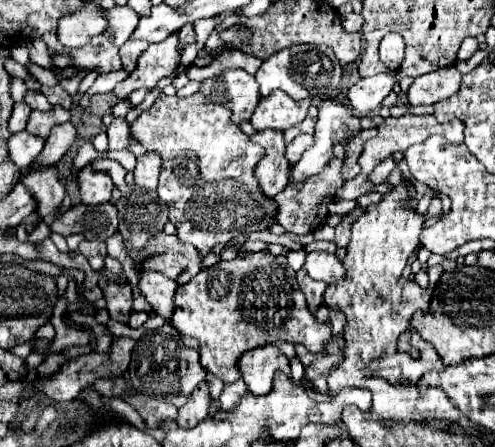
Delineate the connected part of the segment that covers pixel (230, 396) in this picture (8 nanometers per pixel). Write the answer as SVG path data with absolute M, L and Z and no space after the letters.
M236 380L232 384L226 384L220 396L220 408L234 408L234 404L238 404L238 400L248 392L244 380Z

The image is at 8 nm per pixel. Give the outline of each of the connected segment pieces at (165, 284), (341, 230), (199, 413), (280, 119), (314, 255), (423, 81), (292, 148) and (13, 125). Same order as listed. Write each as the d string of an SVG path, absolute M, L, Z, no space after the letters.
M142 272L138 288L144 294L146 302L152 306L154 314L170 320L172 316L172 298L174 288L178 284L166 276L160 276L160 272Z
M354 210L354 212L348 214L348 216L344 216L344 218L342 218L342 224L336 228L334 244L336 244L338 248L348 246L348 240L350 240L350 226L352 226L352 220L356 218L356 212L358 212L358 210Z
M204 380L194 388L188 402L178 410L178 418L176 418L178 426L194 428L208 416L208 408L210 408L210 388L208 388L208 382Z
M274 90L270 96L260 98L250 122L256 130L276 128L286 130L290 126L300 124L306 118L306 110L312 104L312 98L294 100L286 92Z
M310 252L304 268L312 280L324 280L328 284L340 280L346 274L338 256L328 252Z
M454 66L438 68L430 74L418 76L418 78L414 78L414 82L410 84L410 90L406 94L408 102L412 106L428 106L428 104L436 104L444 98L450 98L452 94L458 92L460 78L462 78L462 74Z
M298 134L298 136L286 146L286 160L290 160L290 164L294 166L294 164L300 160L302 152L304 152L310 144L312 144L312 136L310 136L310 134Z
M16 102L14 104L14 112L12 112L12 118L10 118L10 132L12 134L16 134L16 132L26 128L30 112L32 112L32 108L26 102Z

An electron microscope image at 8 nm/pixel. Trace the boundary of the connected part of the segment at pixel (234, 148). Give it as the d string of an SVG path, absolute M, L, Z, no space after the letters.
M200 92L188 98L160 94L158 100L132 122L130 134L146 150L158 152L162 156L158 196L168 204L170 222L176 226L180 240L194 244L202 256L206 256L216 244L226 244L240 234L270 230L272 222L276 220L278 204L270 198L266 200L258 186L258 180L254 178L254 168L264 154L262 146L250 144L250 138L230 120L228 108L208 102Z

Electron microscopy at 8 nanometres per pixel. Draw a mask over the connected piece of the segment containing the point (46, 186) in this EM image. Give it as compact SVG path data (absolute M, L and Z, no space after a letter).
M40 166L28 170L28 174L22 178L26 188L34 194L38 200L38 216L44 218L50 212L56 212L64 198L64 186L58 182L58 168L56 166Z

